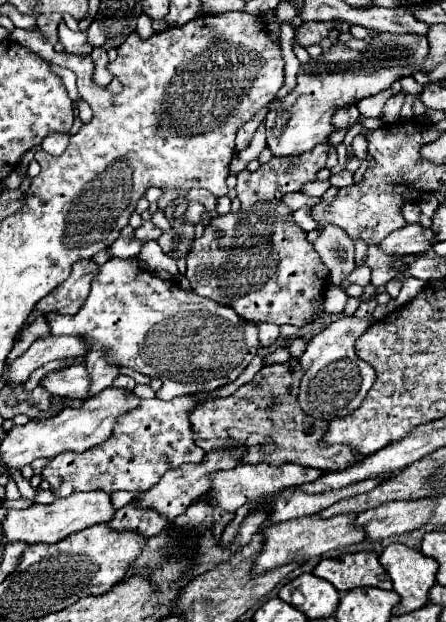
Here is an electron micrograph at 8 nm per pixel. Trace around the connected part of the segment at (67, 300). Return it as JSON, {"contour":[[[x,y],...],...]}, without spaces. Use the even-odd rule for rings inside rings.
{"contour":[[[83,259],[75,263],[69,279],[63,281],[59,287],[55,287],[51,295],[43,297],[37,303],[37,309],[43,315],[53,311],[61,315],[75,315],[83,307],[83,301],[87,299],[87,293],[89,293],[89,285],[97,275],[97,271],[99,271],[99,265],[91,259]]]}

